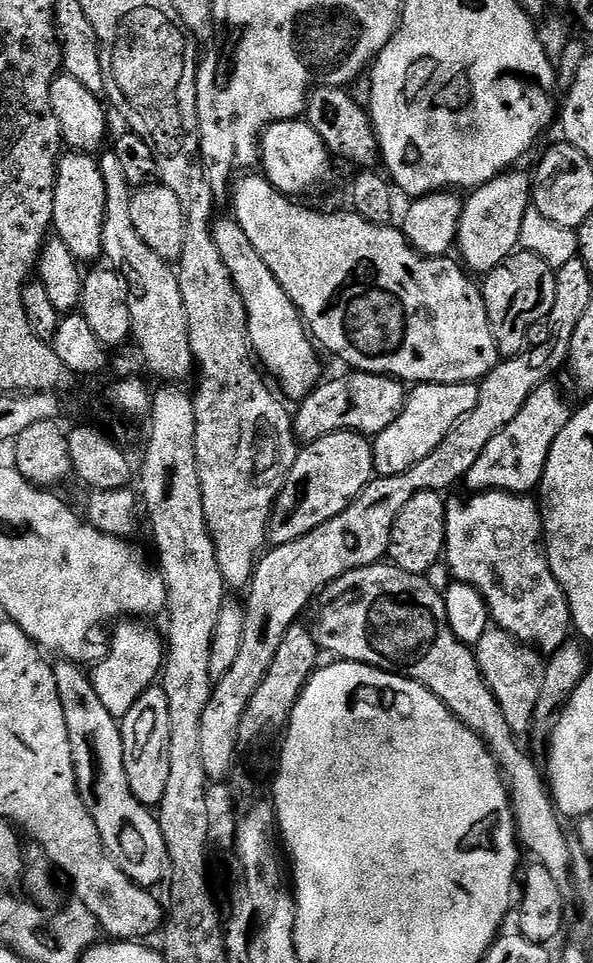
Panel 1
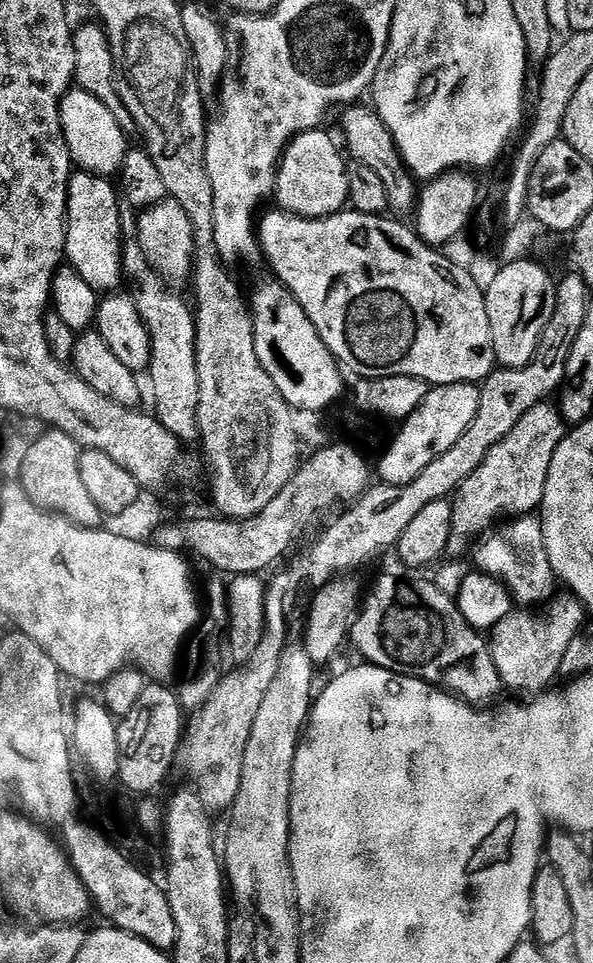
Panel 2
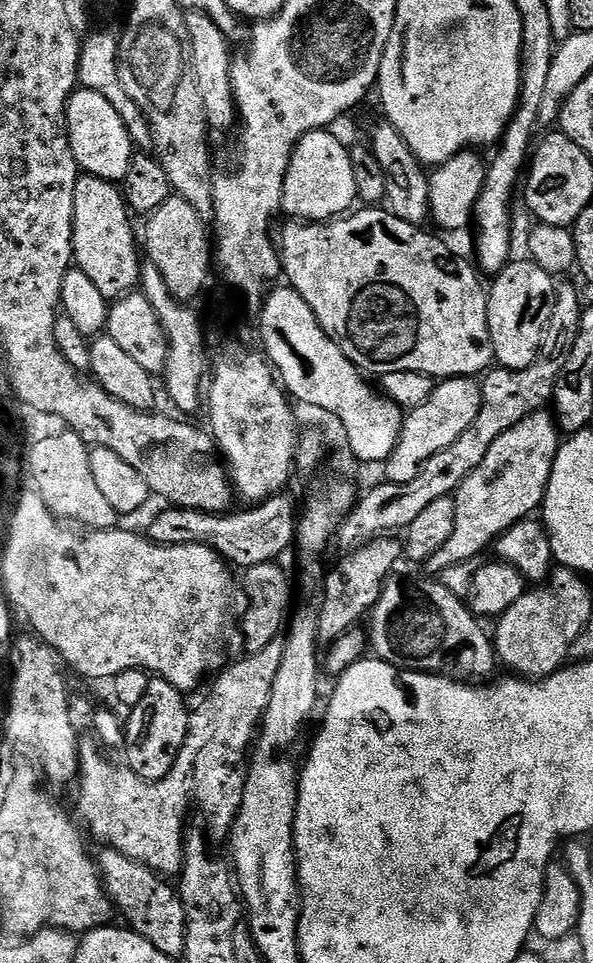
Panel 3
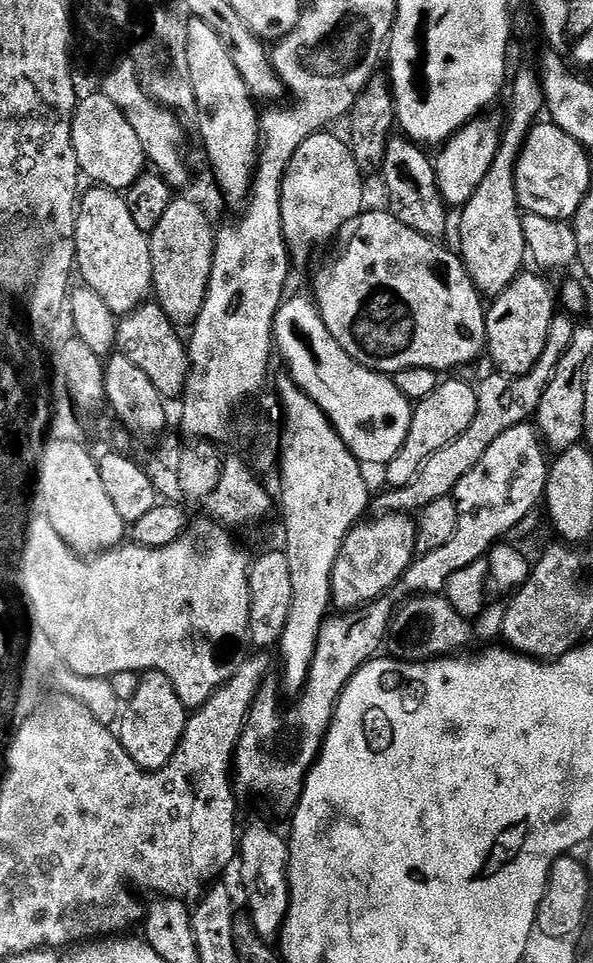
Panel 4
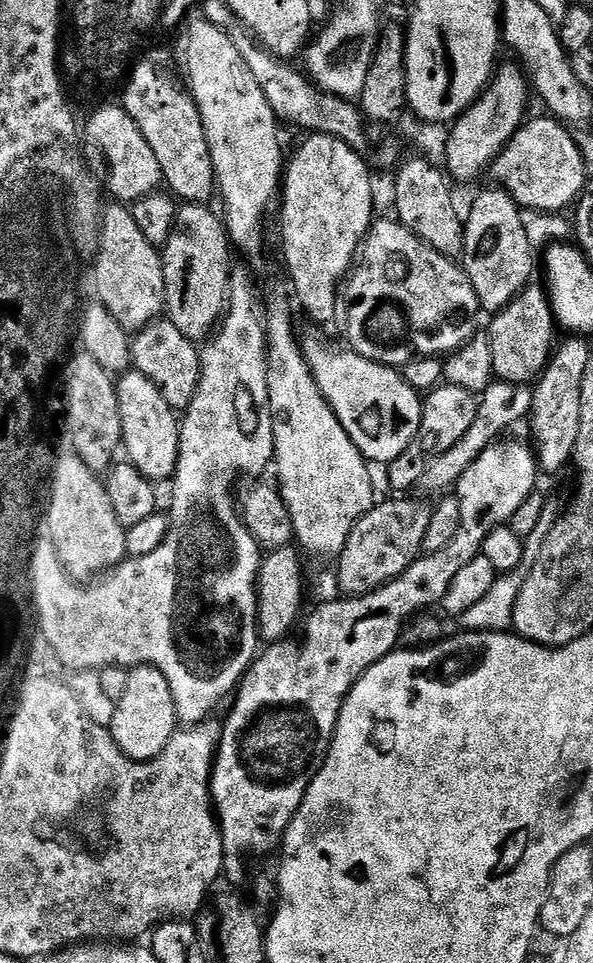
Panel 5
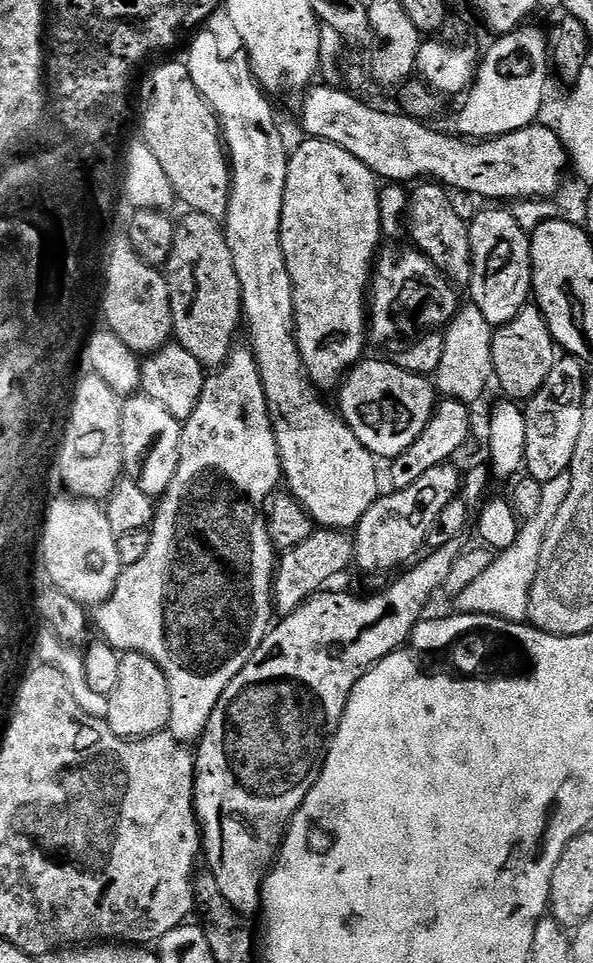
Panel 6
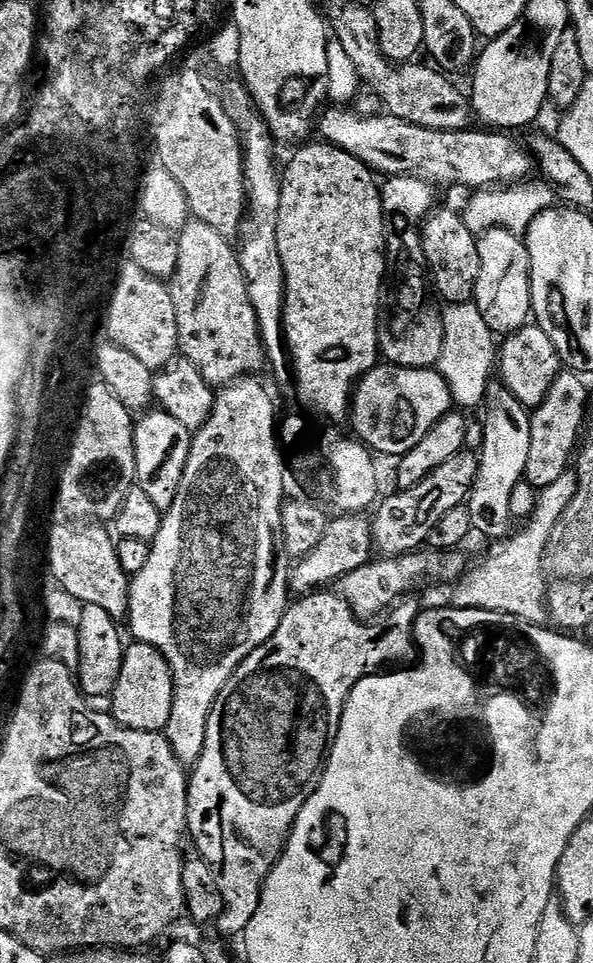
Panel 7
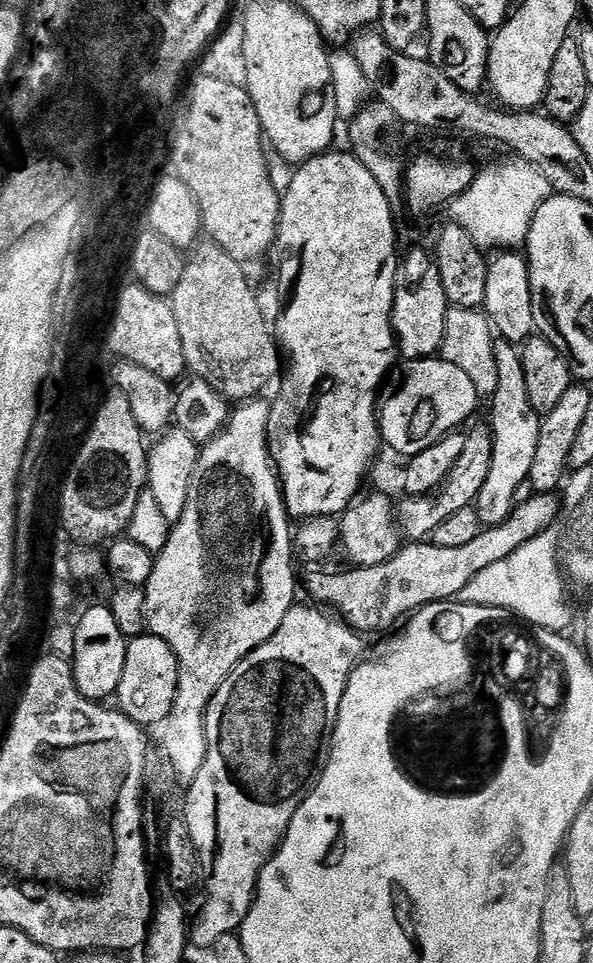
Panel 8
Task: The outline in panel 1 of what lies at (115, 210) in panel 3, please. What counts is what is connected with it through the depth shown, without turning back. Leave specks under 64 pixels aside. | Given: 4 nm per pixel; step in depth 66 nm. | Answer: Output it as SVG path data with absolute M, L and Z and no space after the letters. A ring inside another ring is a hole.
M65 153L57 165L54 196L53 231L81 263L103 255L101 228L105 220L105 178L99 161L87 153Z

